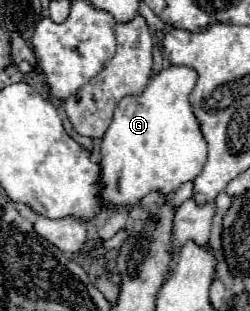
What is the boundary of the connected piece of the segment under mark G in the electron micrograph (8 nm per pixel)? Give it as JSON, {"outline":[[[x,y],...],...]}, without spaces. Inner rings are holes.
{"outline":[[[169,66],[161,70],[157,76],[153,76],[139,96],[127,96],[119,102],[113,122],[109,130],[105,132],[101,140],[101,192],[99,192],[99,204],[109,210],[117,210],[123,206],[135,208],[139,202],[159,190],[159,194],[173,194],[179,186],[185,182],[195,180],[207,160],[207,142],[201,134],[199,122],[191,110],[189,94],[197,82],[197,72],[187,66]]]}

